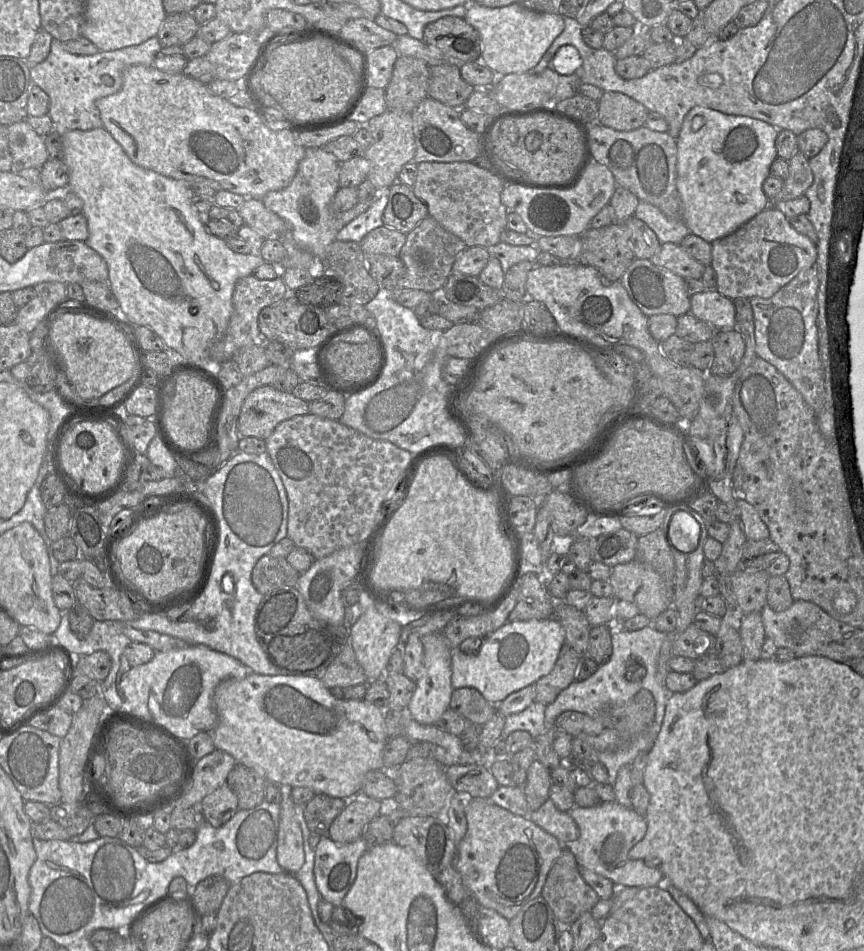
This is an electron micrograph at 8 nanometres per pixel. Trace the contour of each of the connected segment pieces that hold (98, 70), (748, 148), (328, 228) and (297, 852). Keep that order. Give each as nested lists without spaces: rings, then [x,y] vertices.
[[[156,36],[147,41],[112,51],[99,51],[93,55],[80,55],[67,52],[63,43],[53,39],[50,45],[48,57],[41,63],[29,68],[30,78],[33,84],[39,86],[50,99],[48,115],[54,123],[54,130],[61,136],[71,130],[92,130],[103,127],[100,111],[96,101],[100,98],[117,93],[123,84],[123,71],[130,65],[153,65],[155,55],[162,49],[160,41]]]
[[[695,106],[685,116],[680,133],[677,137],[677,179],[676,186],[682,204],[682,220],[691,234],[700,237],[708,243],[728,236],[738,230],[742,225],[754,218],[760,212],[771,206],[770,199],[763,191],[763,182],[770,175],[770,166],[777,158],[775,141],[778,129],[761,120],[746,116],[726,115],[707,107]]]
[[[322,147],[305,149],[305,156],[300,161],[291,183],[284,189],[268,192],[261,200],[269,210],[288,224],[288,236],[298,248],[314,256],[320,256],[336,240],[338,233],[336,213],[333,212],[333,199],[340,189],[341,163]]]
[[[282,787],[277,861],[286,872],[295,873],[303,866],[305,853],[301,828],[296,818],[296,805],[291,798],[291,789]]]

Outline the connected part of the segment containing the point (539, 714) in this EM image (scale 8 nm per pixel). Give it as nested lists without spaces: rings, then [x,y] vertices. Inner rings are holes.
[[[534,701],[523,711],[506,716],[500,739],[517,730],[527,731],[533,738],[546,733],[545,709],[546,705]]]

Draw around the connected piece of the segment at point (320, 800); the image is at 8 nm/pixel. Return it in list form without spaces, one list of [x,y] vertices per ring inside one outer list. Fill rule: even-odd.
[[[325,794],[315,796],[304,805],[304,819],[312,833],[326,835],[333,820],[341,813],[347,801]]]

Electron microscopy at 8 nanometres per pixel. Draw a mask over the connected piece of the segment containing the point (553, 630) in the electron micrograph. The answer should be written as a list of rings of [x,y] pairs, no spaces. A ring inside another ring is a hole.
[[[555,617],[531,619],[527,621],[506,622],[487,638],[481,638],[479,650],[473,654],[463,653],[459,647],[451,649],[451,685],[453,689],[472,687],[493,705],[498,705],[509,694],[534,685],[541,677],[547,675],[554,667],[561,647],[566,640],[566,633]]]

